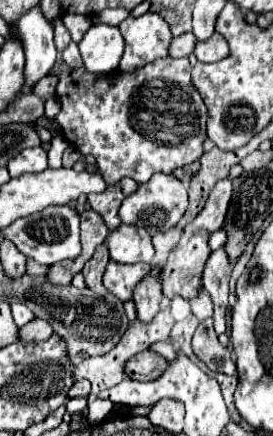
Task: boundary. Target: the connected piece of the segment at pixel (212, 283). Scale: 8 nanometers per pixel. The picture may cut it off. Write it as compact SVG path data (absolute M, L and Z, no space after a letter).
M219 247L217 251L211 253L205 273L203 273L203 289L211 295L215 313L215 331L217 335L227 333L227 307L229 307L229 275L233 271L233 263L227 257L225 247Z

